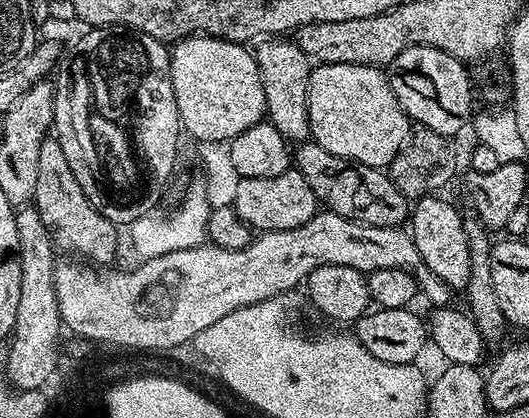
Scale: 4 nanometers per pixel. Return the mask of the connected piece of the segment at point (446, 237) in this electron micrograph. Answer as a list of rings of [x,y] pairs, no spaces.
[[[429,195],[421,197],[415,202],[410,213],[410,232],[414,247],[418,247],[418,255],[421,262],[427,269],[434,271],[442,283],[446,283],[453,291],[467,290],[470,283],[470,247],[468,246],[468,236],[464,230],[464,217],[448,201],[443,201],[443,196]]]

